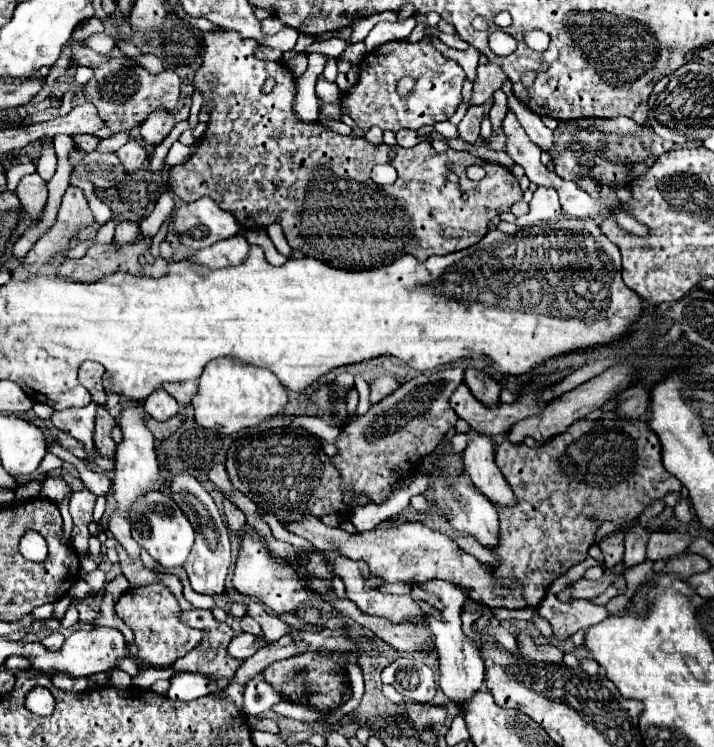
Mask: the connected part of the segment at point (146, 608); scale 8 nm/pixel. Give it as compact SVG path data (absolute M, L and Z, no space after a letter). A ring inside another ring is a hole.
M149 584L143 588L131 588L115 604L117 616L133 630L137 644L137 664L143 668L167 668L177 658L185 656L201 642L201 630L187 626L179 618L179 602L163 584Z

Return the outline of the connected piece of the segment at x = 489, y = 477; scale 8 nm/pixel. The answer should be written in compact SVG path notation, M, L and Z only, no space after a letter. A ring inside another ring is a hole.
M477 430L467 432L469 442L461 454L465 472L469 474L471 482L479 486L479 492L485 494L491 502L499 502L503 506L511 506L515 496L505 482L501 470L495 466L495 444L489 434L479 434Z

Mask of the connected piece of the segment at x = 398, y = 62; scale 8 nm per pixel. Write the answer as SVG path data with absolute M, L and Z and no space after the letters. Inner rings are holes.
M427 36L417 44L409 44L405 40L387 42L363 56L359 64L359 80L349 90L347 98L343 94L341 110L349 112L355 124L365 132L371 126L379 126L381 130L393 130L393 132L401 128L419 130L425 124L435 124L441 120L449 120L453 116L453 112L461 104L463 82L465 82L463 68L457 62L443 58L427 42ZM403 76L413 76L417 80L415 88L405 100L399 98L395 90L397 82Z

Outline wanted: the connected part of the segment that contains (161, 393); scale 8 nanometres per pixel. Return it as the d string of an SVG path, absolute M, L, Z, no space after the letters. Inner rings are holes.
M159 388L153 394L149 394L149 398L143 402L145 412L155 418L155 420L167 420L171 416L175 416L179 412L179 404L175 402L175 398L171 398L171 394L167 394L167 390Z

